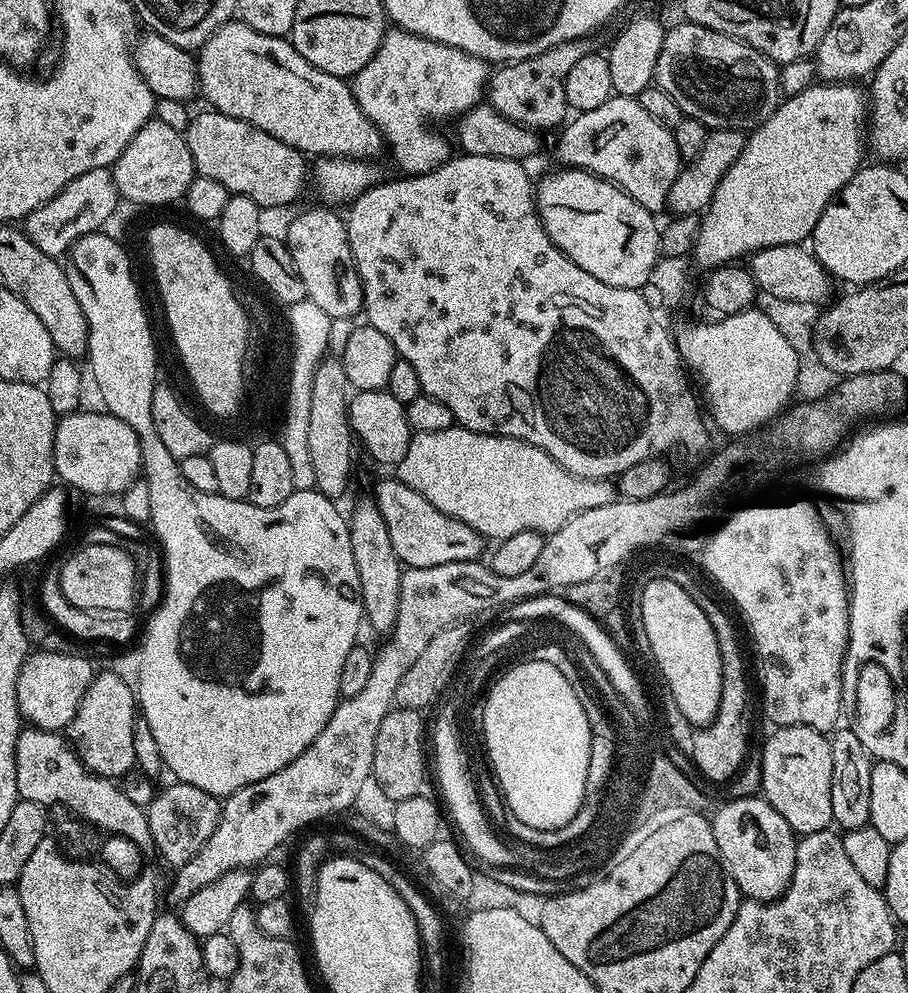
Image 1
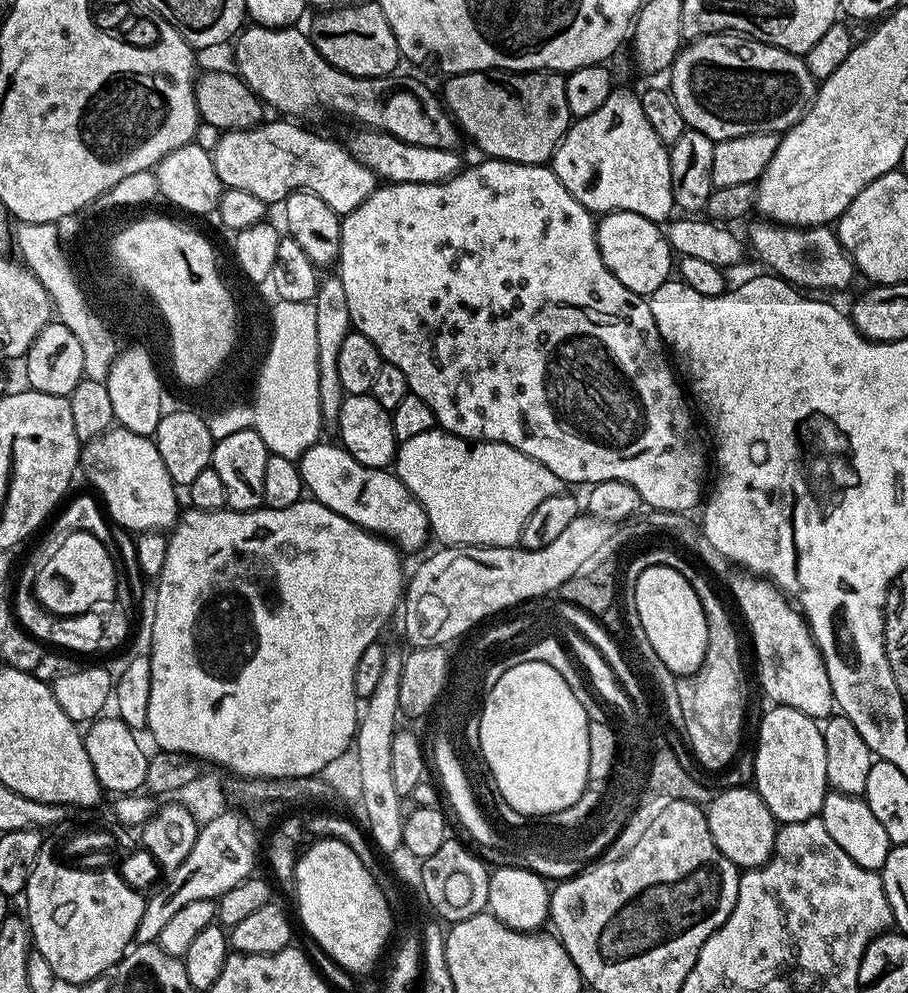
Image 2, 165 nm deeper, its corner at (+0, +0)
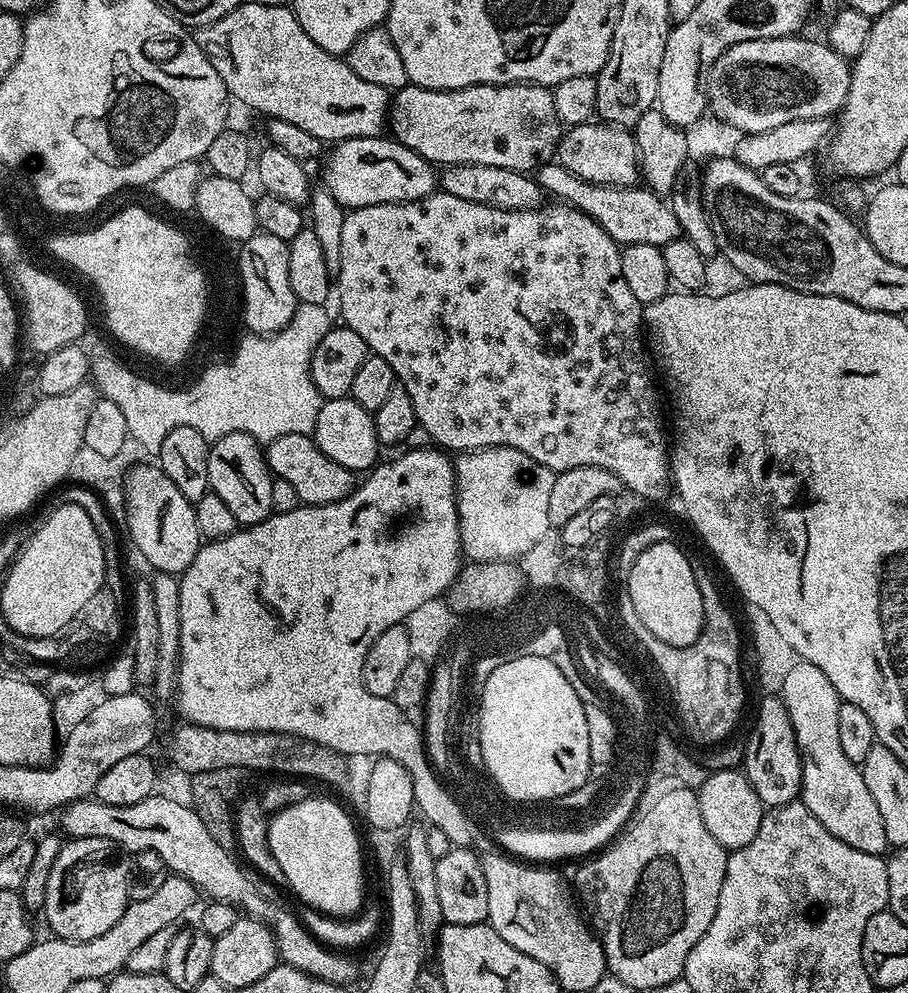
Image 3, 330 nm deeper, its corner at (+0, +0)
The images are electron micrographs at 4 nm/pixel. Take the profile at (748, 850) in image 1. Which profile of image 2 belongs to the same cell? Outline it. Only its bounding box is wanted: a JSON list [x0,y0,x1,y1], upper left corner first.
[706,787,778,868]

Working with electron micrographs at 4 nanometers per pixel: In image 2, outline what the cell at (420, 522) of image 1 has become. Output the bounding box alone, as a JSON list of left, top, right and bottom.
[299,442,430,553]

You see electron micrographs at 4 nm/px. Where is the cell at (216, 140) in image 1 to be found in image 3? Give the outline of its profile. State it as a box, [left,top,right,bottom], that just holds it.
[322,135,438,210]

